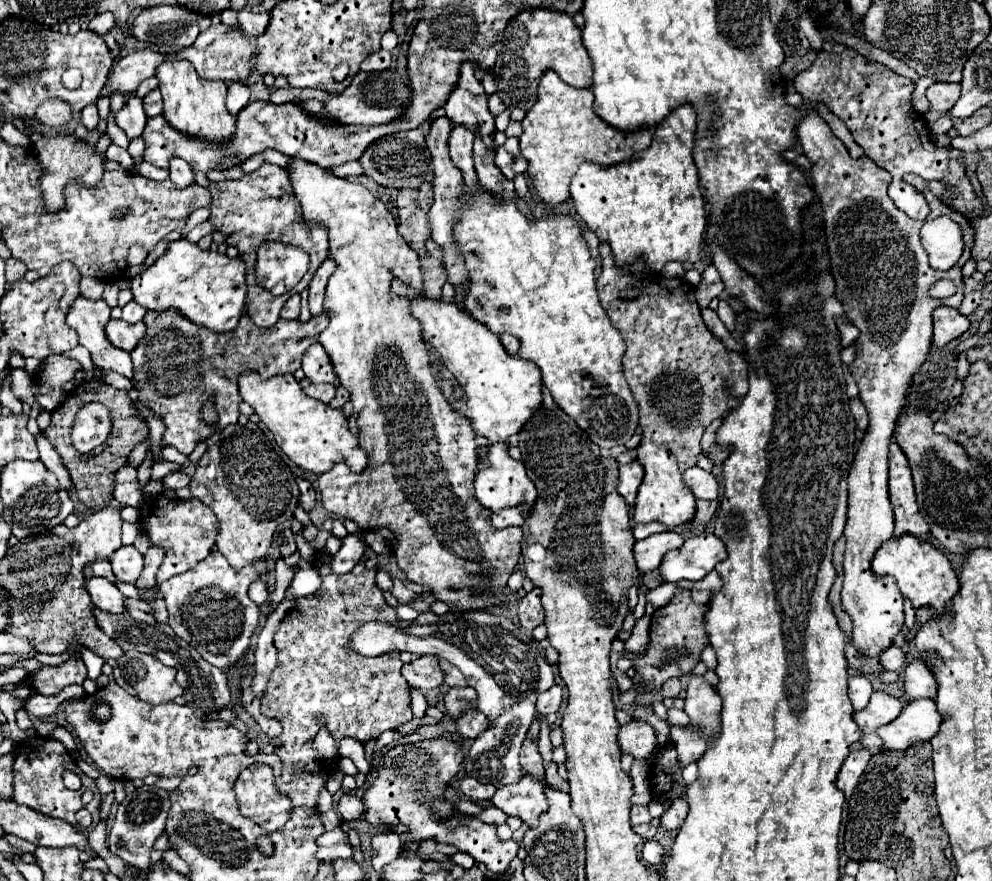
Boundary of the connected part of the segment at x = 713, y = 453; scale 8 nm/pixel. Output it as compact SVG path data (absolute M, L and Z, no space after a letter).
M714 420L714 422L708 426L708 430L704 432L704 436L702 436L702 452L712 458L712 462L716 464L716 468L720 468L720 466L724 464L724 460L728 458L728 452L730 452L730 450L722 448L722 446L716 442L716 430L718 430L720 424L722 424L722 420Z

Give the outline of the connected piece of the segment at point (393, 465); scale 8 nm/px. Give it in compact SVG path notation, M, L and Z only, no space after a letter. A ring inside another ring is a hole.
M290 158L288 176L302 206L306 224L320 224L328 228L330 258L336 260L336 270L326 288L324 312L330 322L320 334L320 344L328 352L340 384L350 392L354 410L360 414L360 446L368 452L370 460L362 474L352 474L346 464L336 464L330 472L322 474L318 478L322 506L340 518L354 520L360 530L380 530L408 580L428 586L432 596L442 602L450 602L454 612L482 610L502 602L504 596L498 590L506 586L520 560L522 528L494 530L490 524L492 512L478 504L474 496L474 472L478 468L476 434L470 422L450 408L436 378L432 376L428 360L430 350L420 336L420 322L412 316L410 298L394 296L390 292L392 280L398 278L406 282L406 286L414 288L418 296L424 296L416 252L398 234L396 220L386 204L362 184L338 178L302 158ZM482 584L488 586L490 596L472 594L472 590Z

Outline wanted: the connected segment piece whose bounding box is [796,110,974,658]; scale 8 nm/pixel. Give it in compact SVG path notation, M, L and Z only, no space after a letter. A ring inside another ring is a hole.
M814 110L806 112L796 132L804 154L812 160L810 176L814 180L814 192L822 200L830 268L836 280L834 296L842 302L850 322L860 330L860 336L854 342L856 360L848 368L860 388L860 398L868 410L870 424L848 476L842 608L854 622L854 646L866 656L878 658L892 644L892 638L904 624L904 598L898 592L898 586L890 576L876 576L870 568L874 552L884 544L884 540L890 540L894 532L892 504L888 500L888 446L894 436L898 416L906 406L906 394L912 386L912 378L926 362L932 346L932 312L938 306L958 308L962 304L964 282L960 270L966 260L970 260L974 228L966 216L936 196L930 196L926 180L906 174L904 182L912 184L926 196L932 210L928 218L950 216L960 224L964 234L966 246L958 264L946 272L932 270L928 266L928 254L920 244L922 220L912 220L900 212L886 192L892 176L866 156L854 160L846 152L846 146L834 138L828 124ZM944 276L956 284L956 294L952 298L936 300L928 294L928 290Z

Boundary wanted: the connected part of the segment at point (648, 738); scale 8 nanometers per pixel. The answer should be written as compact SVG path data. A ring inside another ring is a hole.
M630 722L620 728L618 742L622 752L632 754L636 760L644 760L658 744L656 730L646 722Z

